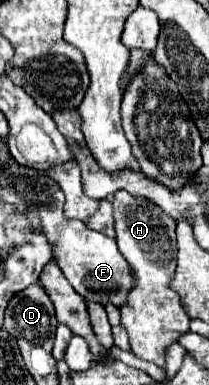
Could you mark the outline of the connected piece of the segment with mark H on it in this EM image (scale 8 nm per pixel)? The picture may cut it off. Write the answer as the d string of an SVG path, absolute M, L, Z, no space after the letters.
M112 201L112 205L118 249L128 261L134 277L128 301L120 307L120 325L128 331L136 357L164 367L166 347L176 343L190 325L190 317L184 311L180 297L170 289L170 279L176 271L176 221L152 201Z

